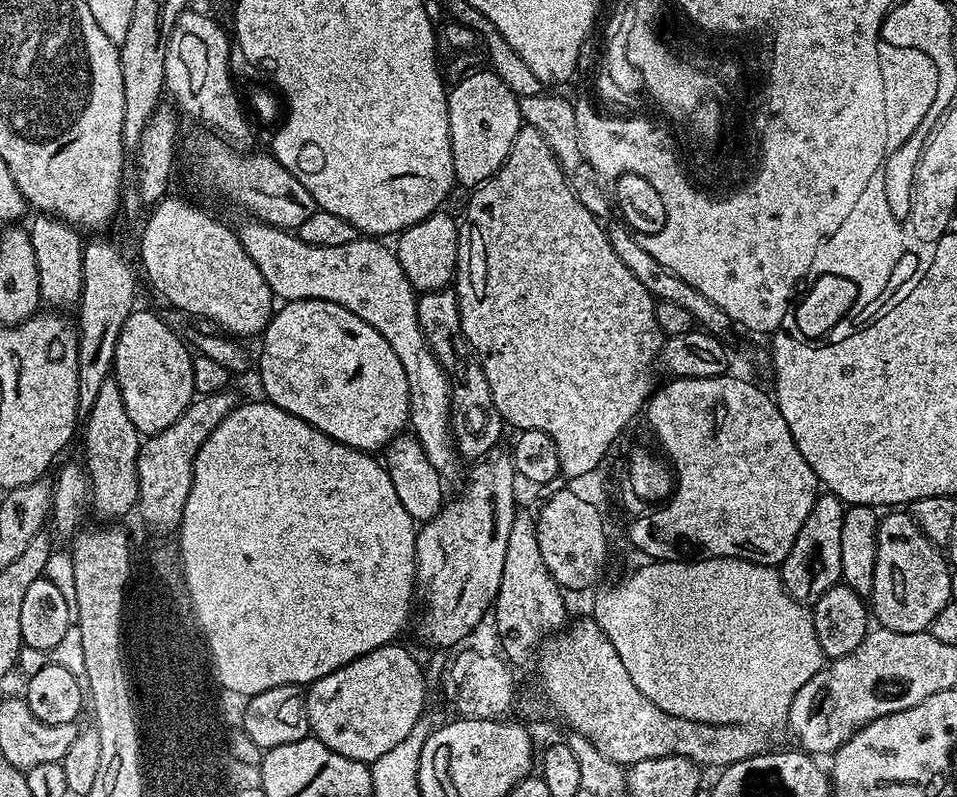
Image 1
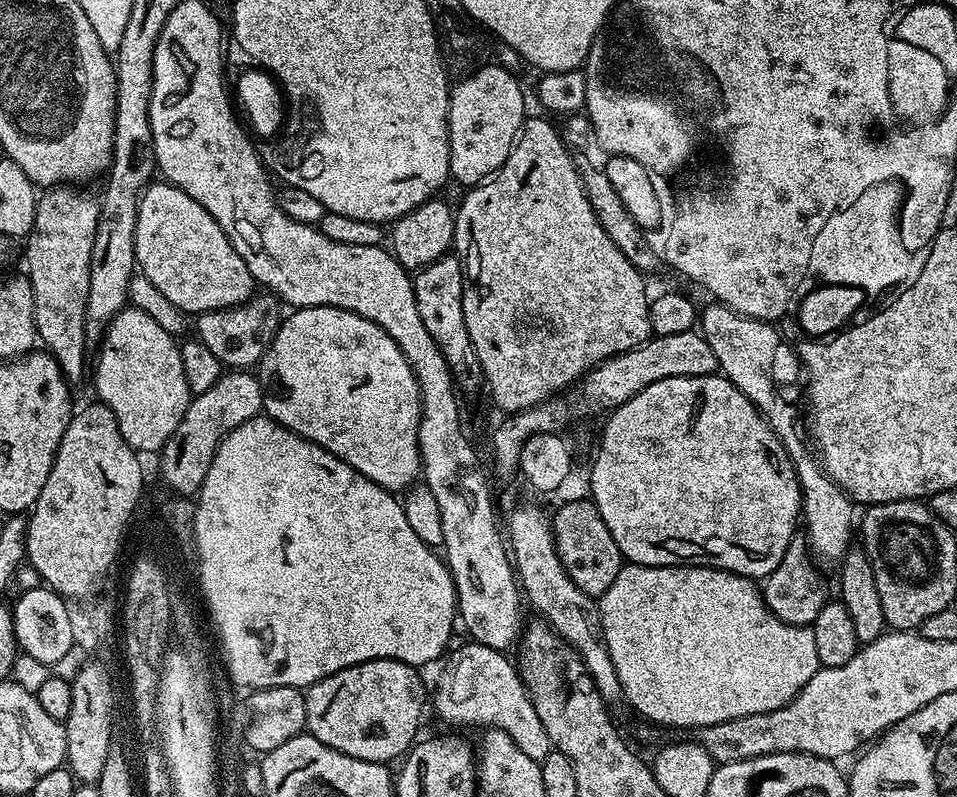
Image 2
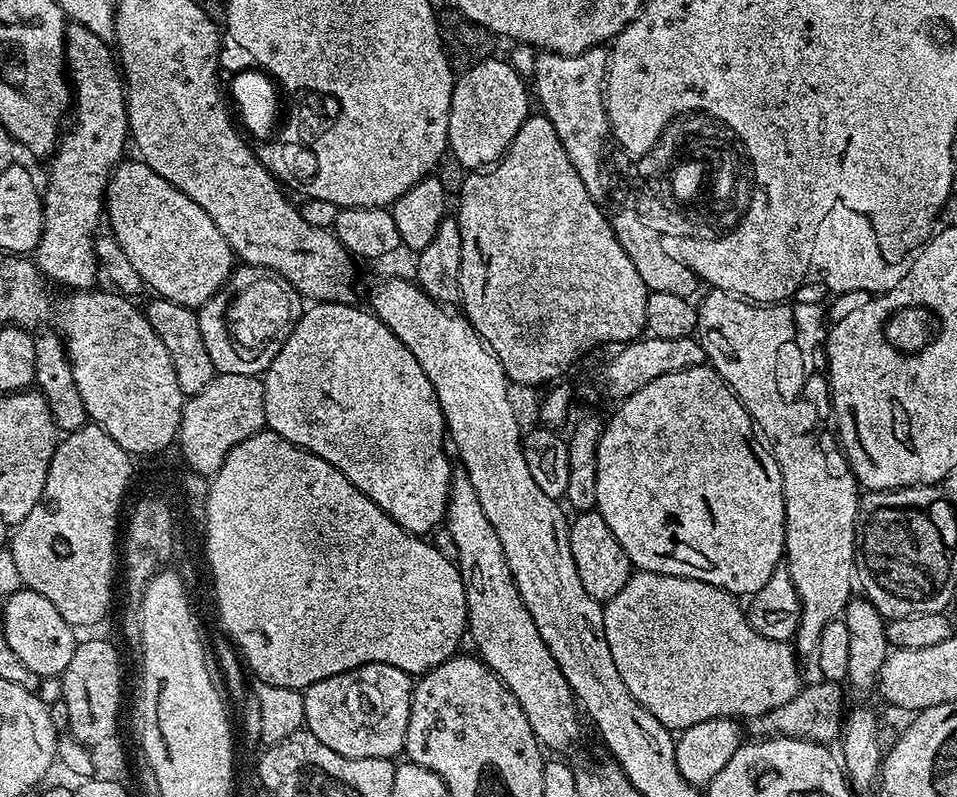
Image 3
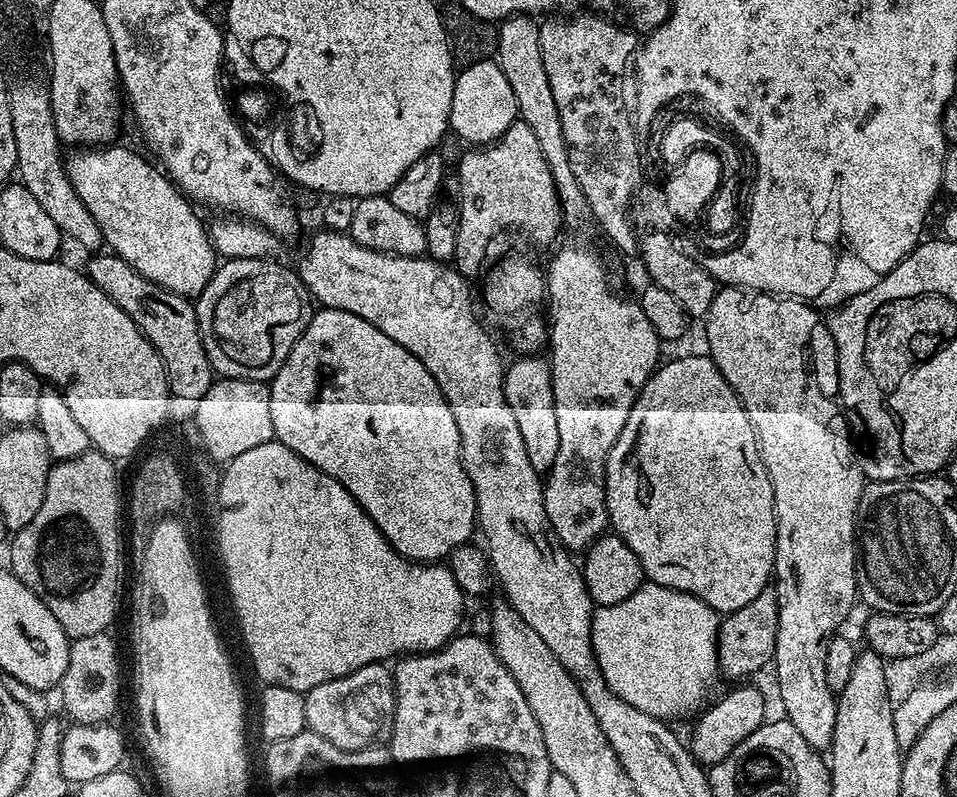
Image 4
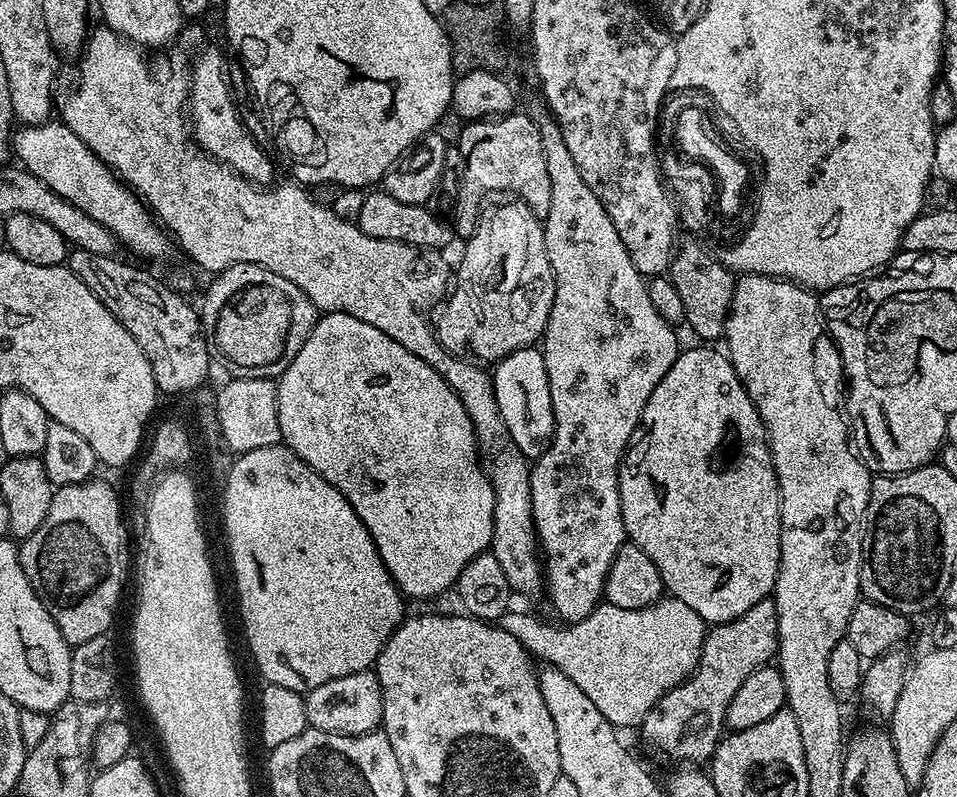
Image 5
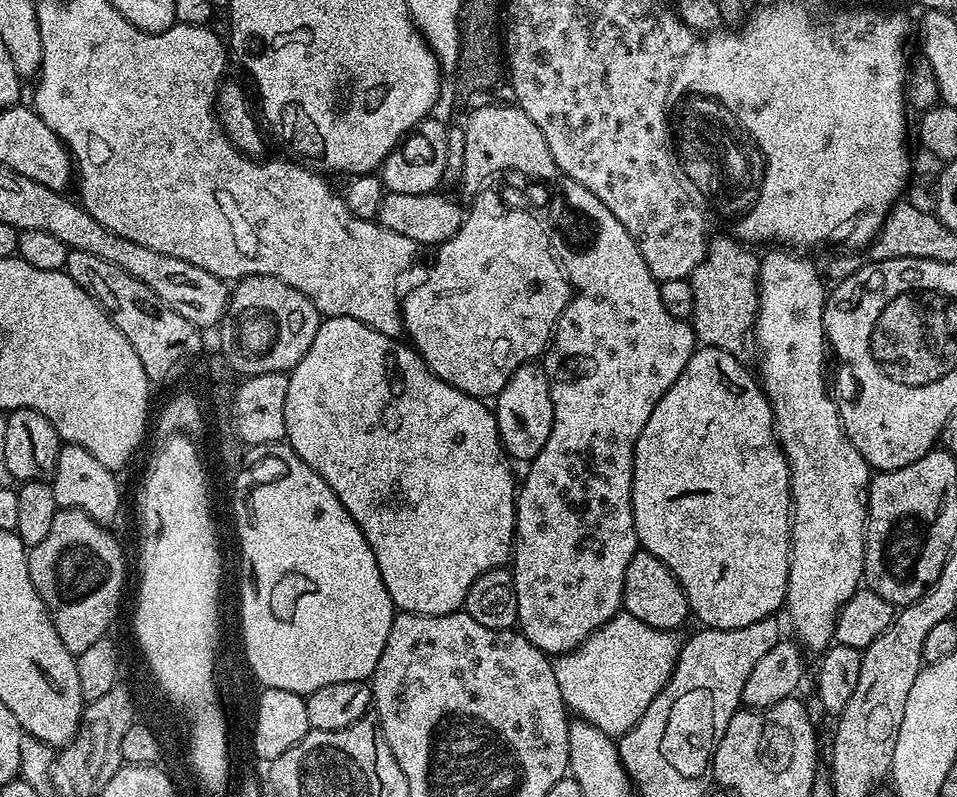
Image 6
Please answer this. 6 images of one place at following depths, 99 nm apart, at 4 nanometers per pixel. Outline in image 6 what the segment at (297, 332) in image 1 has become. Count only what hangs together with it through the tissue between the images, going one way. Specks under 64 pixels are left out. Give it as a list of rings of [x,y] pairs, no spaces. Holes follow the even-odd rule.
[[[329,316],[321,319],[320,329],[314,334],[314,342],[310,342],[310,350],[291,372],[287,373],[288,389],[286,390],[286,442],[338,494],[342,506],[354,518],[354,522],[362,530],[370,550],[374,550],[374,558],[378,562],[378,570],[382,574],[382,582],[390,594],[393,605],[400,612],[413,612],[423,616],[445,616],[451,612],[461,611],[464,599],[472,583],[492,568],[499,568],[511,557],[516,534],[516,493],[518,480],[512,477],[513,465],[504,451],[500,440],[500,431],[496,425],[496,414],[488,408],[483,399],[471,396],[438,378],[426,366],[426,362],[407,343],[399,344],[399,339],[382,334],[362,322],[349,316]]]

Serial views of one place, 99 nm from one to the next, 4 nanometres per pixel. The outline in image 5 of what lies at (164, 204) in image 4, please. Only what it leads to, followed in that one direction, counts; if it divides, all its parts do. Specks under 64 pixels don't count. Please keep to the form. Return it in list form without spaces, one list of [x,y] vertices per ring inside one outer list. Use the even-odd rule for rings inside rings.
[[[47,122],[38,125],[17,127],[10,145],[18,159],[19,167],[34,174],[50,190],[62,198],[72,201],[94,222],[102,222],[116,235],[117,241],[140,256],[149,256],[156,260],[170,248],[170,237],[154,219],[149,207],[103,162],[94,154],[70,126],[63,122]],[[56,123],[56,124],[54,124]]]

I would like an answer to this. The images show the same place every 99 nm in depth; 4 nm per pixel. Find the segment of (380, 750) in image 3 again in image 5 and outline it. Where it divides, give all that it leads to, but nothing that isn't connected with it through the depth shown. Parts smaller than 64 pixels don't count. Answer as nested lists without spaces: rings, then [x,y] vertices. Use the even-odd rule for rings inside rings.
[[[369,670],[358,674],[346,674],[346,678],[334,678],[334,682],[326,682],[307,693],[304,701],[309,725],[320,728],[324,732],[336,732],[340,736],[363,736],[366,732],[377,731],[384,718],[382,690],[375,671]]]

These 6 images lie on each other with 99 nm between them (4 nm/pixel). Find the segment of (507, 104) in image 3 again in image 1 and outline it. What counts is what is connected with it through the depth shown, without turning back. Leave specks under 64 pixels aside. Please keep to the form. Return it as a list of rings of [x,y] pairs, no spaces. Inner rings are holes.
[[[473,70],[455,81],[448,92],[448,129],[456,179],[462,185],[479,186],[506,162],[510,146],[522,126],[520,101],[491,70]]]

